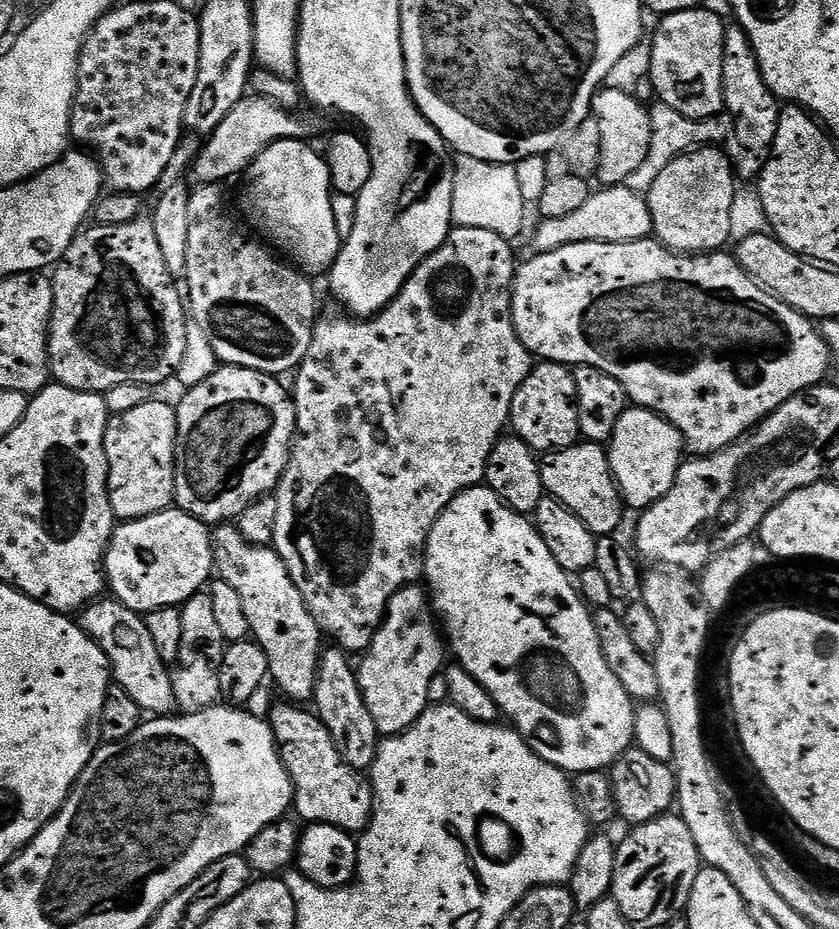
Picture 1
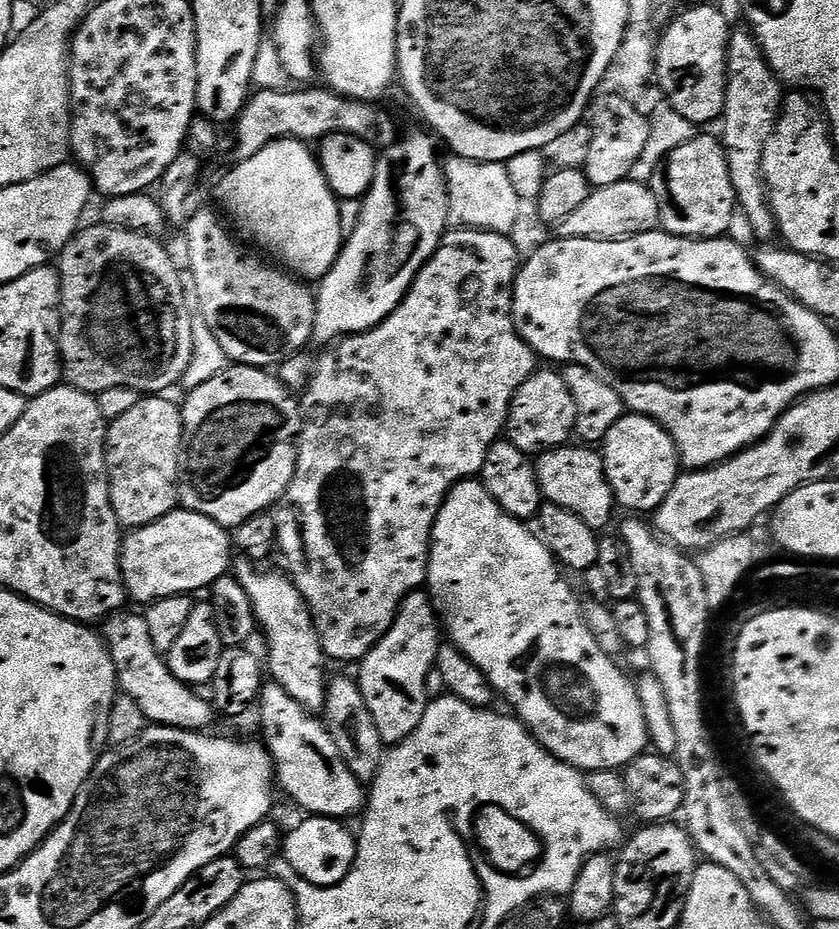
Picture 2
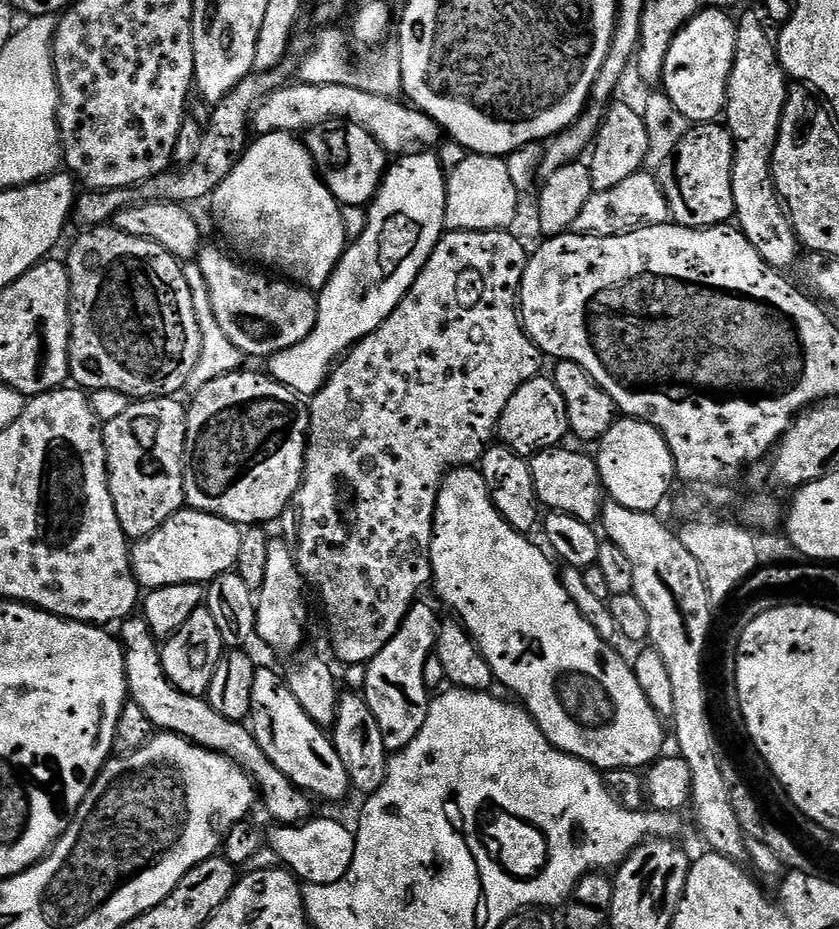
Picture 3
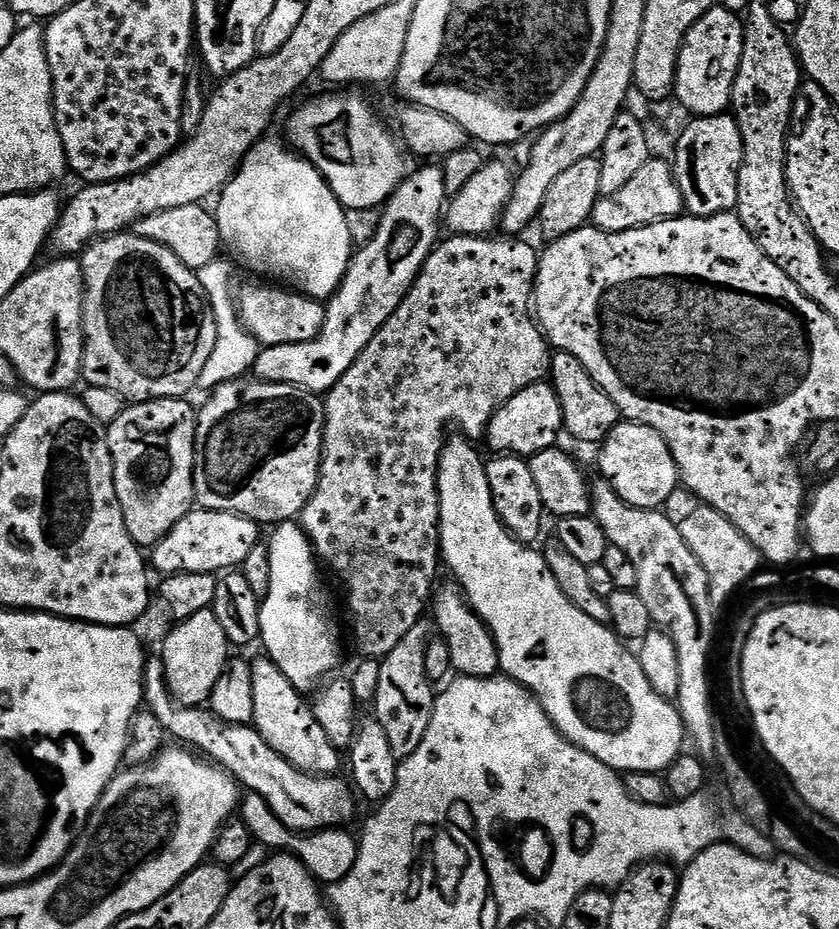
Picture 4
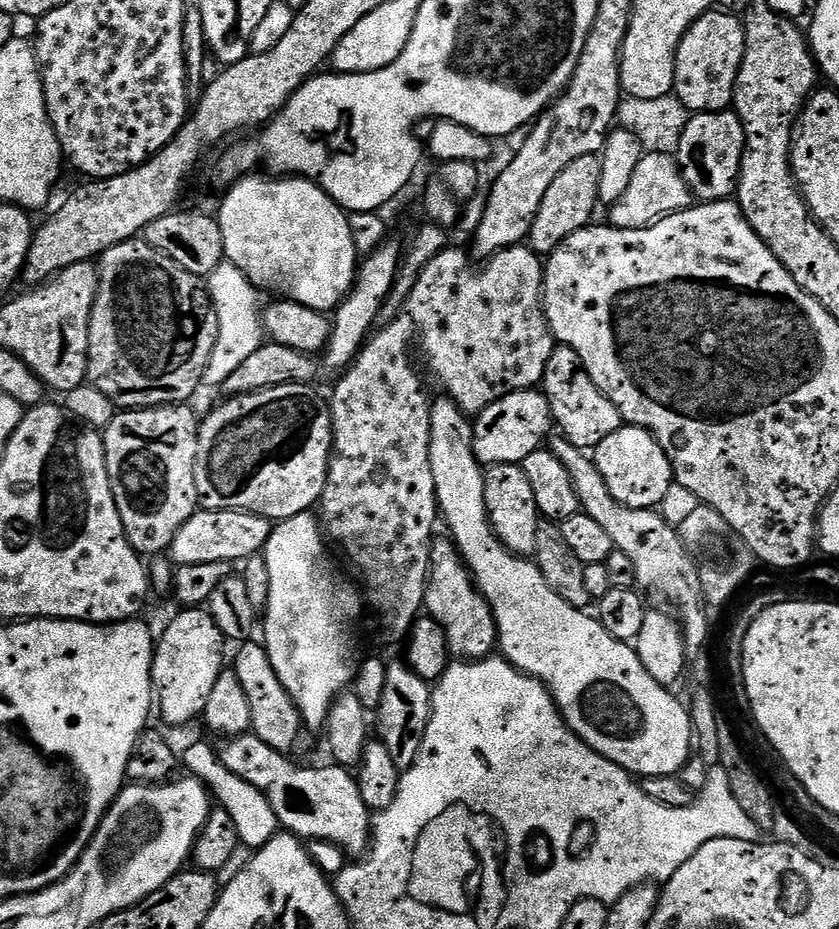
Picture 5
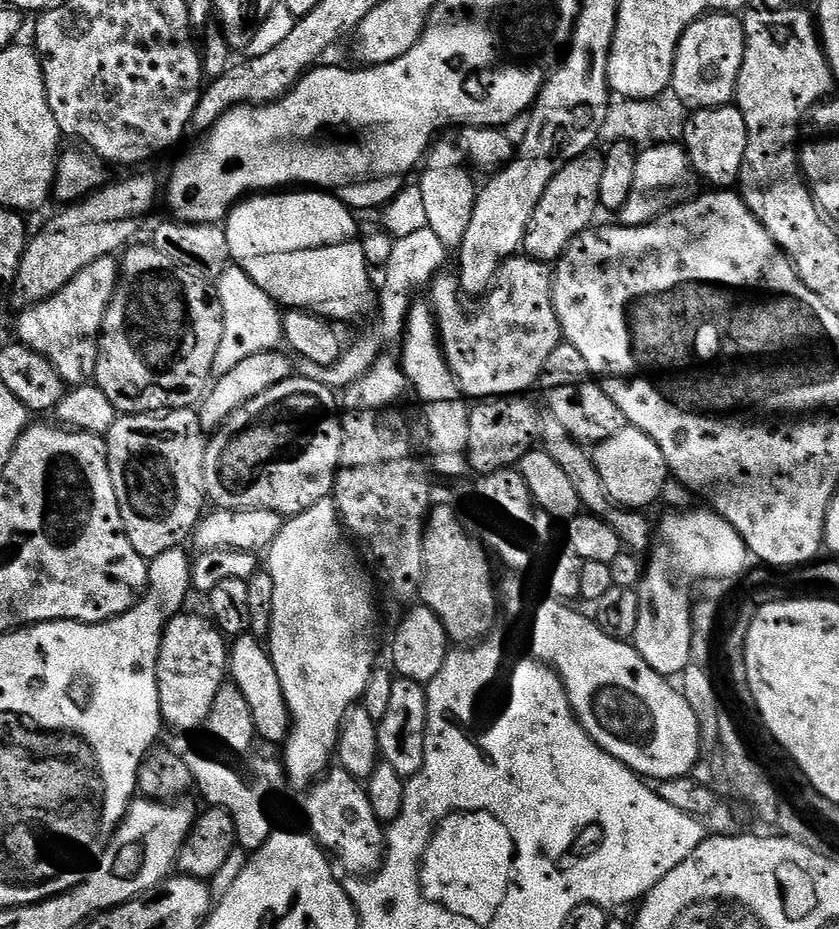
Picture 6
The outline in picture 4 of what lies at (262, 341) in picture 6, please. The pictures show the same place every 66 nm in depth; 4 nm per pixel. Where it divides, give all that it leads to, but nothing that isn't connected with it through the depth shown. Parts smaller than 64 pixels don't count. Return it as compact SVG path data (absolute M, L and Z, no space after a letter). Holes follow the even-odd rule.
M217 258L210 262L210 266L202 266L202 270L198 273L200 290L206 297L212 321L216 323L214 350L210 350L210 358L206 358L206 366L202 366L202 374L198 374L196 383L196 388L204 391L204 394L211 393L212 389L231 380L247 377L262 347L236 319L234 288L231 288L233 261L228 260Z

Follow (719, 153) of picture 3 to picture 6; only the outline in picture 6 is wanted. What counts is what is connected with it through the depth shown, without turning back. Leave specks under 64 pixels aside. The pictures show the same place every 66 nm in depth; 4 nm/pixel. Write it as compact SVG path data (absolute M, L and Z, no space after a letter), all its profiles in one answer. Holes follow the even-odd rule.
M723 104L721 108L698 108L689 115L685 124L682 143L692 161L692 170L716 190L728 190L740 179L742 162L746 158L746 118L742 110L732 104Z

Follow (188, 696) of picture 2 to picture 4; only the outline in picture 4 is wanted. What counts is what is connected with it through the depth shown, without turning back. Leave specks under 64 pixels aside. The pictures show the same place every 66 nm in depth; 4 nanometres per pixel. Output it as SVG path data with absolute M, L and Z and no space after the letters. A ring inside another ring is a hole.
M159 659L147 661L144 669L144 699L147 711L152 712L158 722L162 722L165 733L171 739L172 736L176 739L173 741L191 746L211 763L223 768L241 789L260 795L279 822L292 833L339 829L355 814L357 797L353 789L347 783L344 785L340 778L300 772L272 749L254 726L228 724L204 706L185 708L177 704L168 692L168 685L164 683L164 666Z

